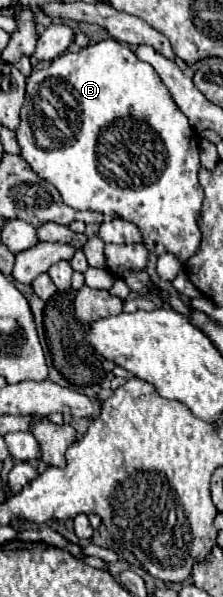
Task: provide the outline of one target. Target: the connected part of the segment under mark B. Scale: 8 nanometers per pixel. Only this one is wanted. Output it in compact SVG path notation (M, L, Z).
M108 38L108 40L102 40L98 44L90 44L90 46L82 48L80 52L64 52L62 56L54 58L48 66L32 70L28 84L26 84L26 100L22 104L20 126L16 128L16 140L20 144L20 156L30 164L30 168L40 178L44 178L46 182L50 182L58 188L58 192L62 194L62 200L70 208L74 208L74 210L98 210L104 214L118 214L120 218L134 222L144 236L146 248L158 256L164 252L170 252L170 254L178 256L182 262L186 262L194 254L194 250L198 248L200 230L198 230L196 218L200 212L204 192L198 184L200 160L198 160L198 148L196 148L196 134L194 134L192 126L188 124L186 116L182 112L178 112L178 108L174 108L174 102L170 100L170 94L166 92L166 88L158 80L158 74L154 72L154 68L146 62L140 62L126 44Z

